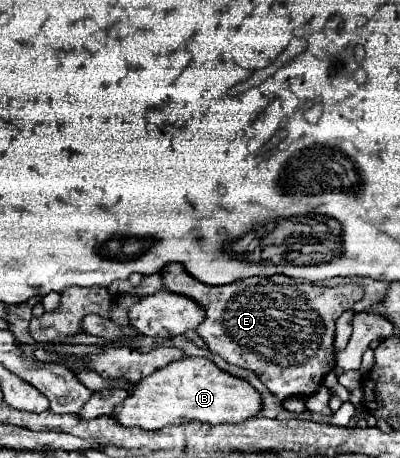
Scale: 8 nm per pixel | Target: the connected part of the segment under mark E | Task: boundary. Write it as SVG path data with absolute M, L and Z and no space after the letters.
M181 263L167 265L163 271L163 281L169 291L187 295L205 309L207 317L197 327L197 333L207 341L209 349L233 365L253 369L261 377L261 381L269 387L269 391L277 395L277 399L287 399L295 395L307 397L317 391L321 379L335 367L335 355L333 355L335 321L341 317L341 313L349 311L363 293L357 285L319 287L313 283L297 283L285 275L251 277L245 281L229 283L225 287L213 287L207 283L199 283L193 275L185 271Z

